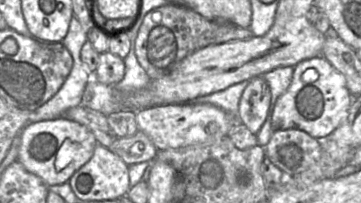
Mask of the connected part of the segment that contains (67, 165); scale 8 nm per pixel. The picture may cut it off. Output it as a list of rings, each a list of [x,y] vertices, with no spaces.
[[[65,117],[33,122],[28,123],[20,132],[17,160],[27,171],[40,177],[50,187],[68,182],[91,159],[97,144],[95,136],[88,128]]]

